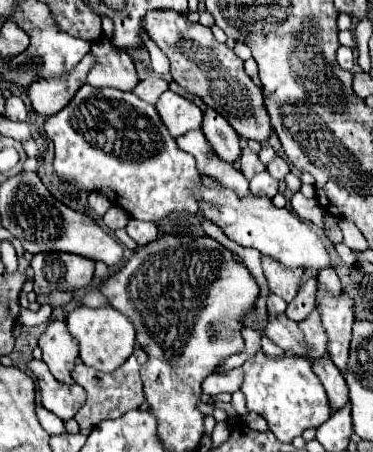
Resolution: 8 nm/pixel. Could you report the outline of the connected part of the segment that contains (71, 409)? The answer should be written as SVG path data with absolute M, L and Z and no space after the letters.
M32 359L32 361L28 361L28 369L38 379L42 405L48 411L52 411L54 415L58 415L60 419L72 419L78 413L78 409L84 405L86 391L76 383L66 385L66 383L56 381L44 361Z

